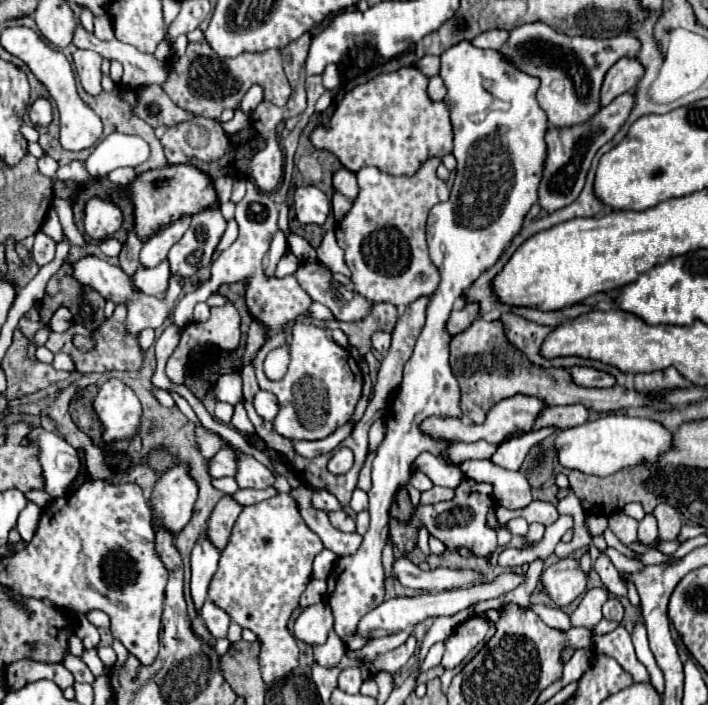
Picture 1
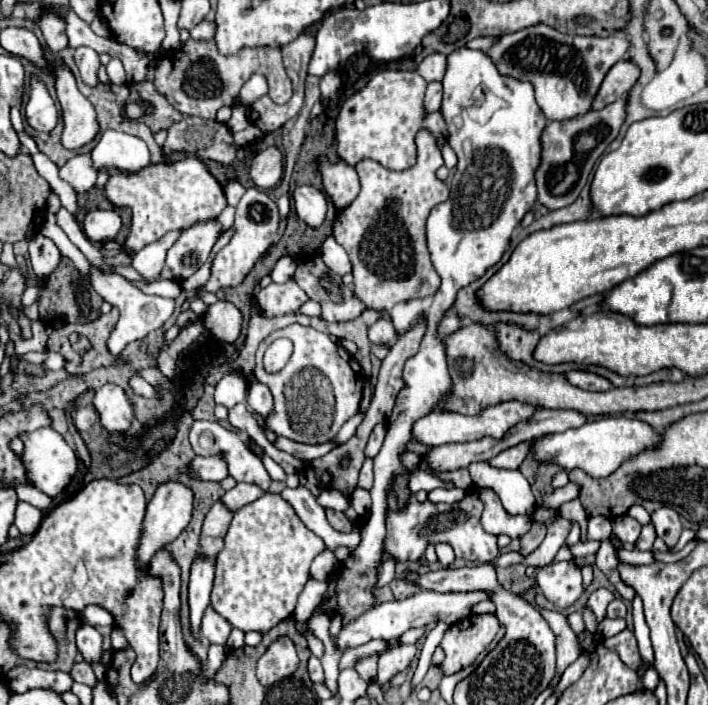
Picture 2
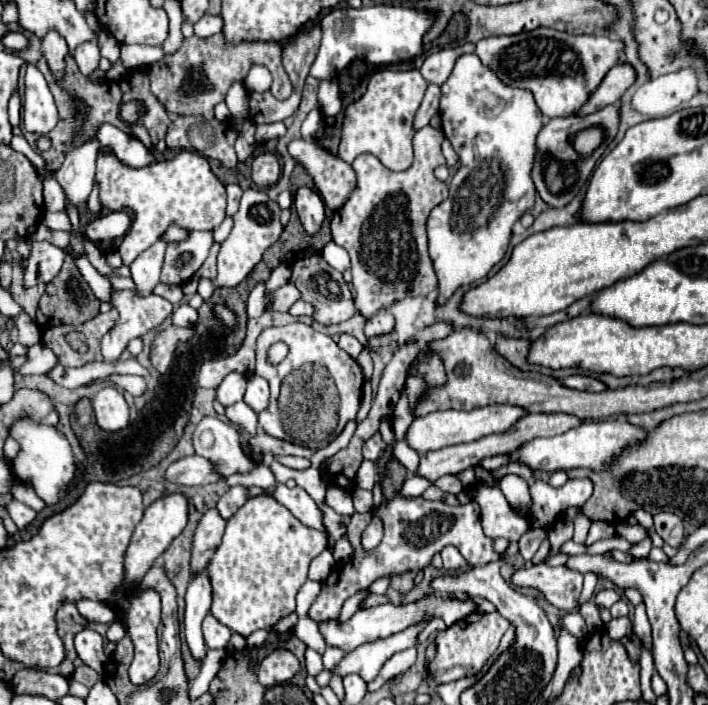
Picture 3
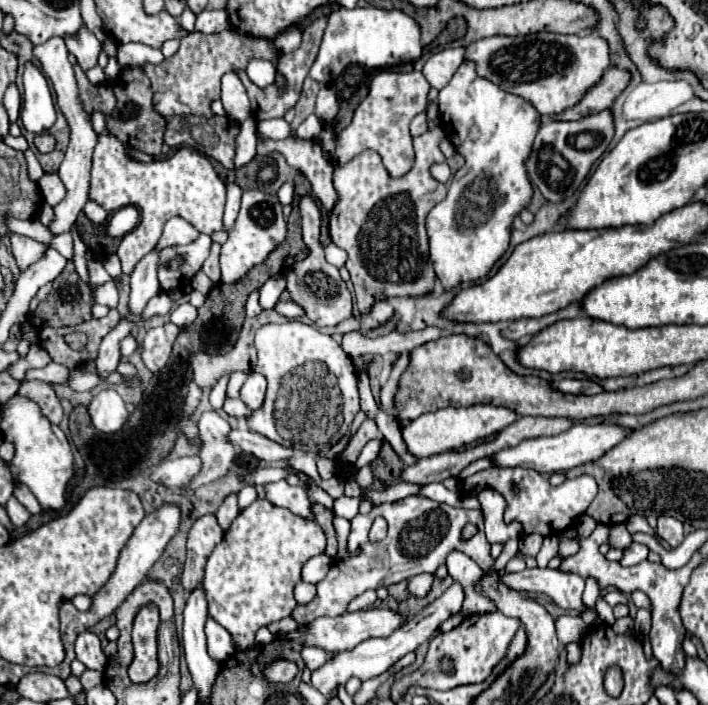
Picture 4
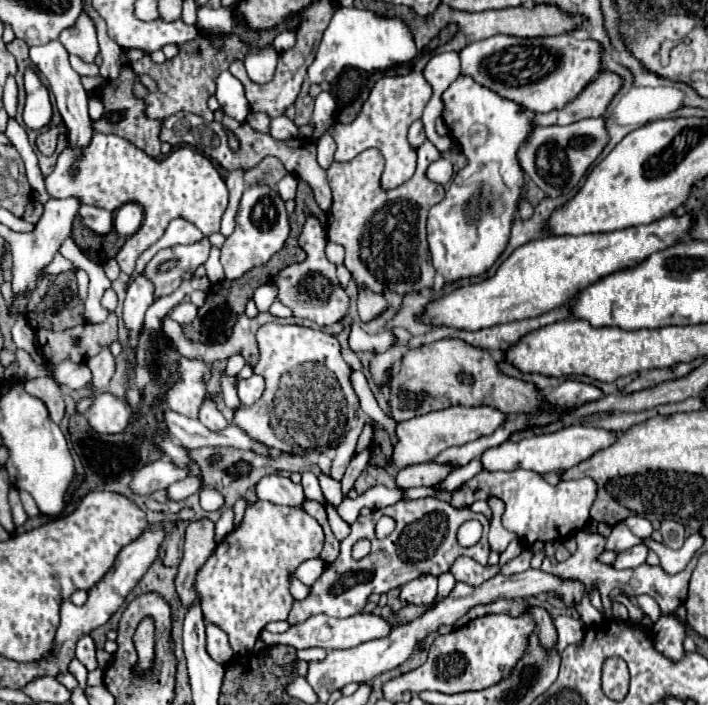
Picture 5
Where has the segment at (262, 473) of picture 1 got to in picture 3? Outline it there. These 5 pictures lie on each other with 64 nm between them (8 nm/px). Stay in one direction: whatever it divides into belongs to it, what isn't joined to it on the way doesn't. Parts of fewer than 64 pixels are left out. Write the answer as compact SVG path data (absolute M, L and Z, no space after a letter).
M208 416L196 424L192 444L196 454L212 460L224 478L252 472L258 466L244 452L238 430L216 416Z

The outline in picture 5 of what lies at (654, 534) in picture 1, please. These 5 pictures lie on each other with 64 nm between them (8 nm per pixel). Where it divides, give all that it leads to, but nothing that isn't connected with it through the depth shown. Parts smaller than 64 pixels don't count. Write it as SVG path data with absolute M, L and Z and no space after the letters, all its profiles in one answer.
M644 544L632 546L630 550L620 552L620 556L616 558L614 566L616 568L636 568L636 566L640 566L640 564L646 562L646 554L648 554L648 548Z

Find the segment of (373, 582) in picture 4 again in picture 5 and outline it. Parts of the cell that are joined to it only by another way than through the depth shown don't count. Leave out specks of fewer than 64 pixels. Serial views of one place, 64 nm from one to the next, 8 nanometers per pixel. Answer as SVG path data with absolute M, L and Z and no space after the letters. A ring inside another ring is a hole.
M420 498L420 500L400 500L392 506L374 510L368 516L358 516L358 520L352 524L352 532L346 540L342 540L342 548L340 548L340 556L338 560L334 560L332 564L326 566L326 572L312 584L312 592L306 600L302 602L294 602L288 622L290 624L300 624L304 620L308 620L310 616L316 614L328 614L334 618L346 618L352 614L358 614L364 610L366 598L376 592L388 592L392 588L398 588L422 574L432 574L438 576L446 570L450 570L454 558L458 556L470 556L474 558L478 564L486 566L488 562L488 554L490 554L490 546L488 543L489 521L483 514L474 514L468 508L454 508L448 502L436 500L436 498ZM378 516L390 516L396 520L396 528L390 536L386 536L384 540L376 540L374 538L374 524ZM466 520L478 520L483 526L482 537L478 544L470 546L470 548L462 548L456 540L456 532L460 528L460 524L464 524ZM368 538L372 548L370 554L364 556L362 560L354 560L352 558L352 546L362 540Z

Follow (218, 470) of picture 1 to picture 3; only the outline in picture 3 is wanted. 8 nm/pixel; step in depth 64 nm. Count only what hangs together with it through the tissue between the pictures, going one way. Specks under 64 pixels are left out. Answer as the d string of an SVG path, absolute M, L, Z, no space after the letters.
M196 454L170 464L166 470L166 478L184 486L200 486L200 484L212 484L222 480L216 466L210 460Z

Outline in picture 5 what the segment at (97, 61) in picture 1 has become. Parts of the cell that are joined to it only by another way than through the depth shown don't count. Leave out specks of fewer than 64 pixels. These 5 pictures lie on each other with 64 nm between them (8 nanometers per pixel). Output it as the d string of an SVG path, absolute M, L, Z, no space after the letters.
M84 12L80 14L78 24L74 24L74 28L68 28L66 32L62 32L62 36L58 40L64 44L64 48L70 54L76 54L84 62L94 62L94 58L98 54L96 28Z

